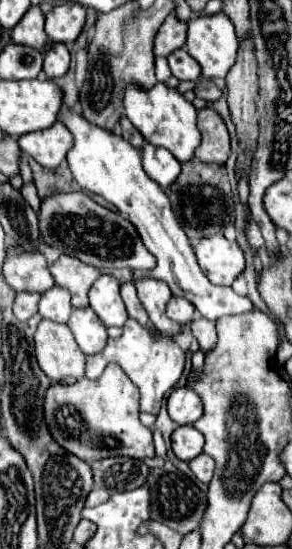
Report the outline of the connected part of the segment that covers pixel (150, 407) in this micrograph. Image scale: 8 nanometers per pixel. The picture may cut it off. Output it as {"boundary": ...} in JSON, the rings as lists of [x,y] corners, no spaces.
{"boundary":[[[127,319],[125,327],[123,327],[123,335],[119,339],[109,339],[101,353],[87,357],[85,377],[87,379],[97,379],[97,377],[101,377],[103,369],[109,363],[117,363],[127,373],[127,377],[137,385],[137,389],[141,393],[139,411],[157,415],[159,409],[161,409],[163,395],[169,389],[173,389],[173,385],[183,375],[185,357],[186,352],[180,348],[173,338],[155,337],[149,329],[145,329],[135,319]]]}

